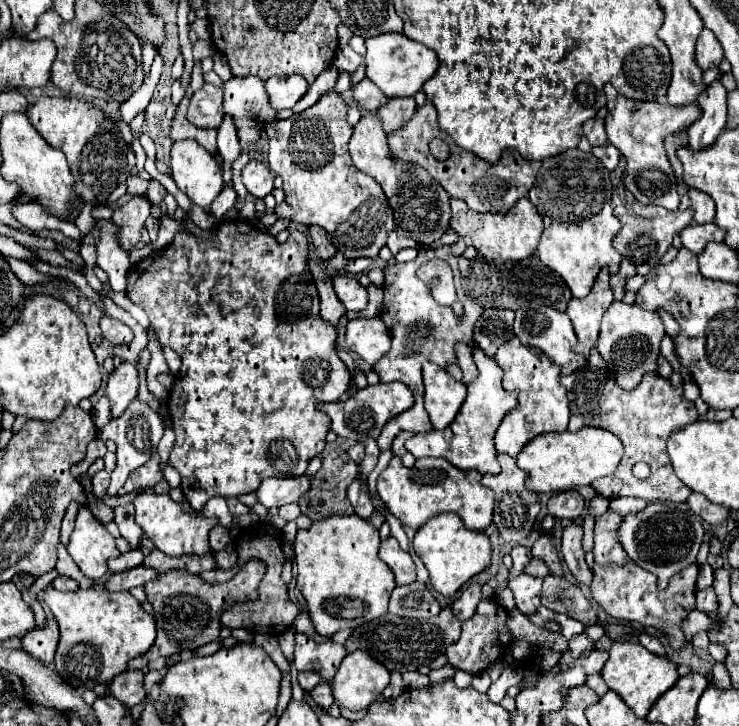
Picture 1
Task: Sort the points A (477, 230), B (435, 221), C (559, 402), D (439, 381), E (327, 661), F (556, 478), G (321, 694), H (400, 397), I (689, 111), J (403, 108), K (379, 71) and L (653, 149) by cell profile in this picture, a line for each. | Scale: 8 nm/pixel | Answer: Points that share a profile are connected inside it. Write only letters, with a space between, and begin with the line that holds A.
A
B
C
D
E
F
G
H
I L
J
K

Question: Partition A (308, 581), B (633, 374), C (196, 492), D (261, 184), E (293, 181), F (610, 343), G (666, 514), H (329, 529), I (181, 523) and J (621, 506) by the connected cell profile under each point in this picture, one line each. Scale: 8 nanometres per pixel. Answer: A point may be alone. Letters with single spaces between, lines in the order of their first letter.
A H
B F
C
D
E
G
I
J

